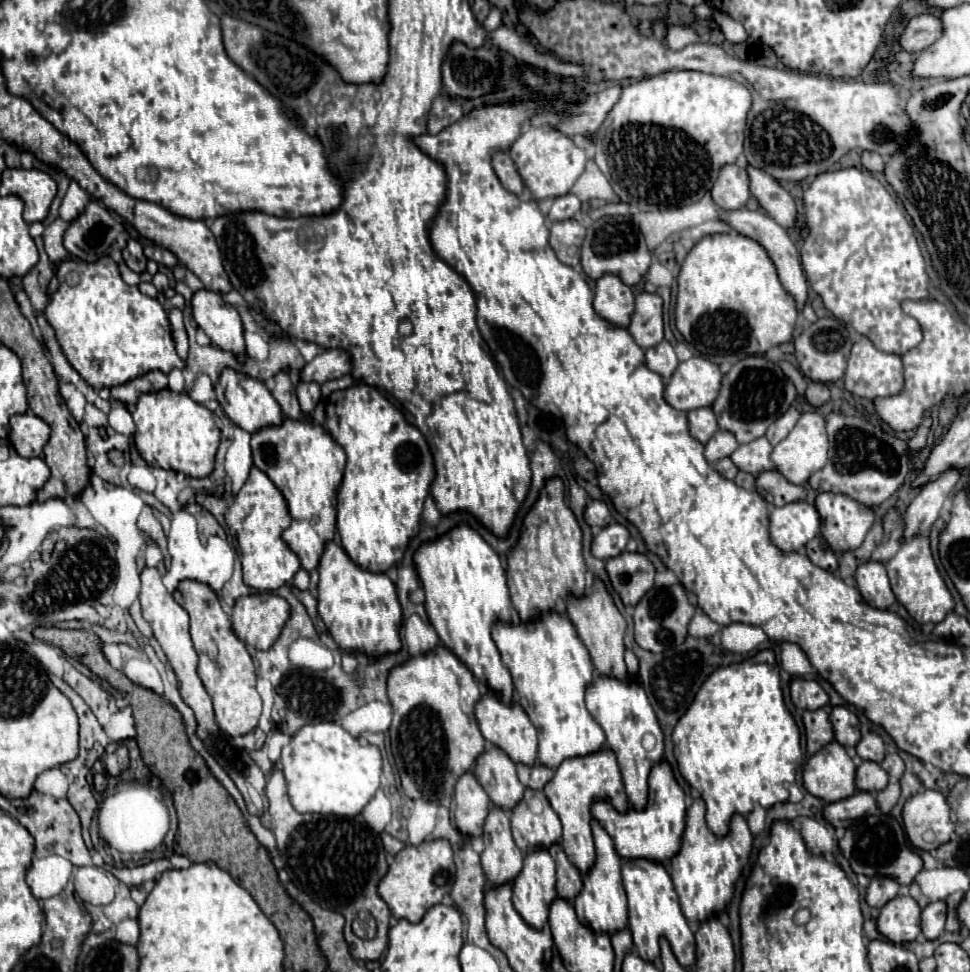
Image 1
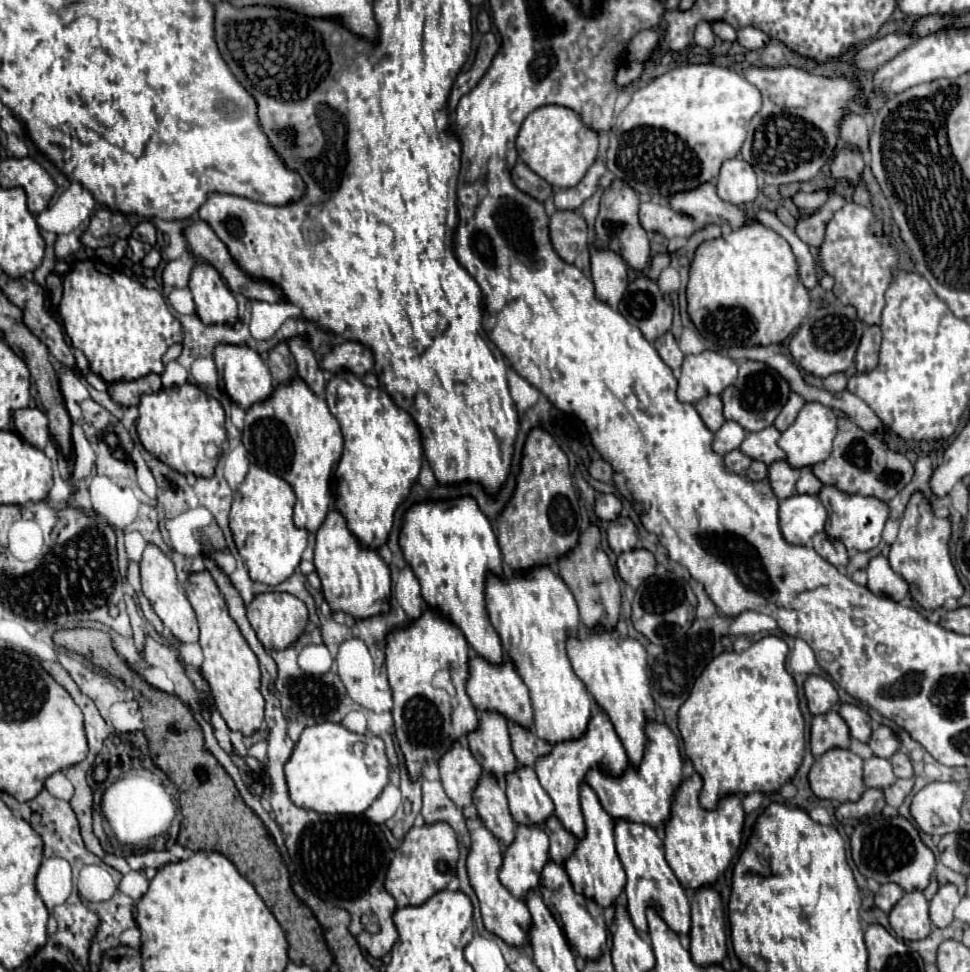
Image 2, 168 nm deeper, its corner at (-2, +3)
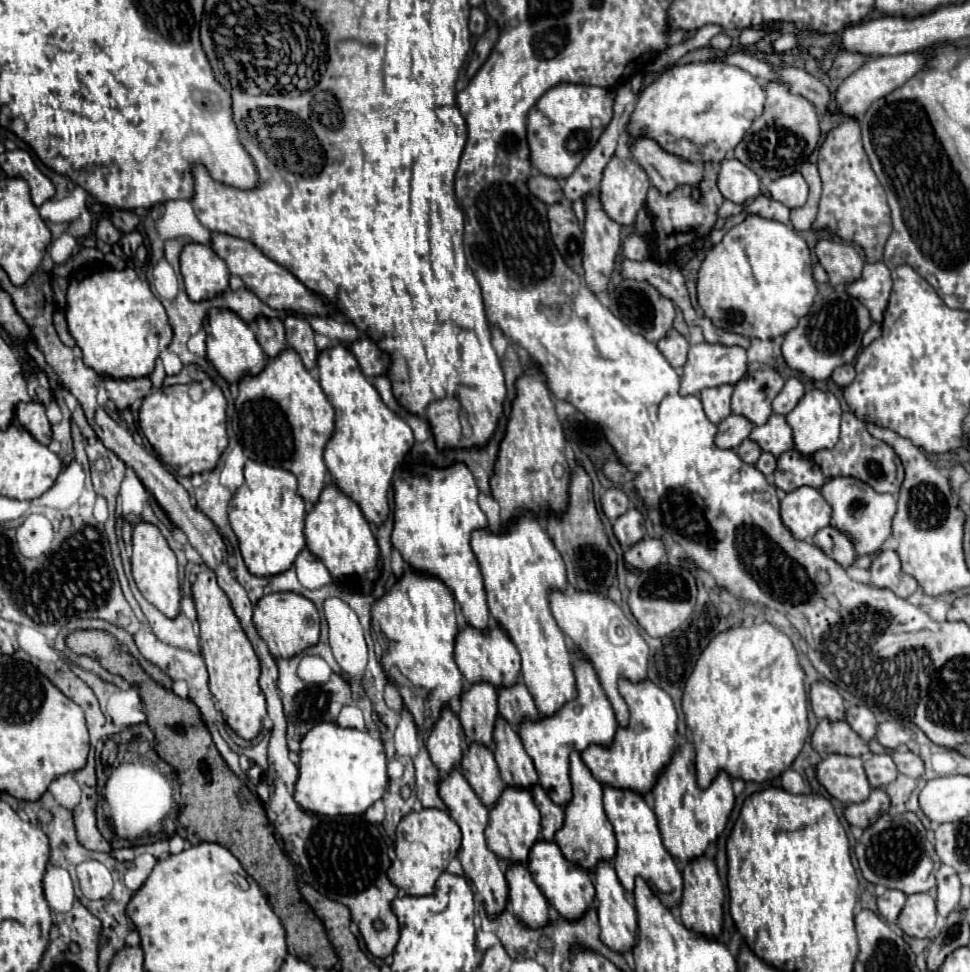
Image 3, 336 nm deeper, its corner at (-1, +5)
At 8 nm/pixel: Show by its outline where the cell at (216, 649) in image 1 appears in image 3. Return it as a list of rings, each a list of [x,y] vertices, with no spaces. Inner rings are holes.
[[[203,569],[197,573],[191,585],[193,601],[197,607],[197,621],[201,627],[201,655],[209,671],[209,689],[227,717],[227,725],[243,739],[255,739],[261,731],[261,721],[265,717],[265,695],[259,687],[259,659],[237,621],[227,595],[217,585],[215,573]]]

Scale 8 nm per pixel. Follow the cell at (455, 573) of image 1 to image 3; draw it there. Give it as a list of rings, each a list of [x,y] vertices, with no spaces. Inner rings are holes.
[[[415,465],[405,473],[405,479],[395,483],[395,527],[393,547],[405,563],[417,571],[443,581],[461,605],[467,625],[487,631],[489,609],[485,601],[483,577],[471,549],[471,535],[477,529],[489,529],[489,521],[479,507],[479,489],[465,465],[449,469],[431,469]]]

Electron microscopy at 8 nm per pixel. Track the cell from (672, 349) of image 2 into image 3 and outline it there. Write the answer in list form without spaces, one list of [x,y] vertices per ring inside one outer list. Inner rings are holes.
[[[671,329],[671,331],[657,343],[657,347],[659,347],[659,351],[663,351],[665,359],[667,359],[677,371],[681,371],[681,367],[683,367],[685,361],[687,361],[687,351],[689,351],[687,339],[685,339],[681,333],[677,333],[675,329]]]

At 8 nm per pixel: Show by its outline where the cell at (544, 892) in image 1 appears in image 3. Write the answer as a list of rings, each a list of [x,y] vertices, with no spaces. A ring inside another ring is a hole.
[[[507,787],[497,801],[497,805],[489,811],[487,825],[487,845],[501,859],[505,867],[515,863],[527,863],[531,847],[541,839],[541,815],[533,803],[531,793]]]

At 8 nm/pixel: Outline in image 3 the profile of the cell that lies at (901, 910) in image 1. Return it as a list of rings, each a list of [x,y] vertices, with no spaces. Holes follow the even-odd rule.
[[[915,893],[915,895],[907,897],[905,907],[901,909],[901,913],[897,917],[897,925],[909,937],[925,939],[933,933],[935,919],[937,919],[937,911],[935,911],[935,901],[931,899],[931,895]]]

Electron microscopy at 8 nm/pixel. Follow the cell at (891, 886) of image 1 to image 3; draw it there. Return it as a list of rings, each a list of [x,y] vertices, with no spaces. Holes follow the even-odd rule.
[[[887,889],[879,899],[877,899],[877,907],[879,907],[879,913],[889,921],[893,923],[899,915],[899,911],[903,909],[905,905],[905,899],[907,895],[903,891],[897,891],[897,889]]]

